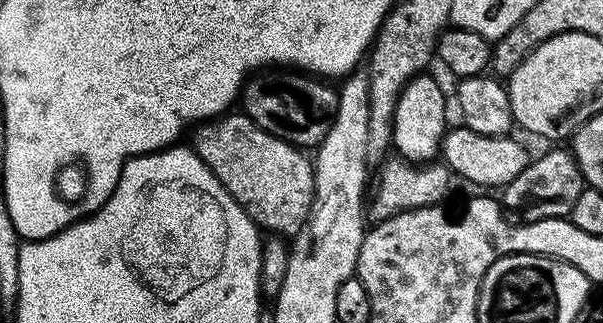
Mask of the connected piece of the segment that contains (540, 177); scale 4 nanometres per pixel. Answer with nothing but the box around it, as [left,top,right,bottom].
[503,150,587,219]

